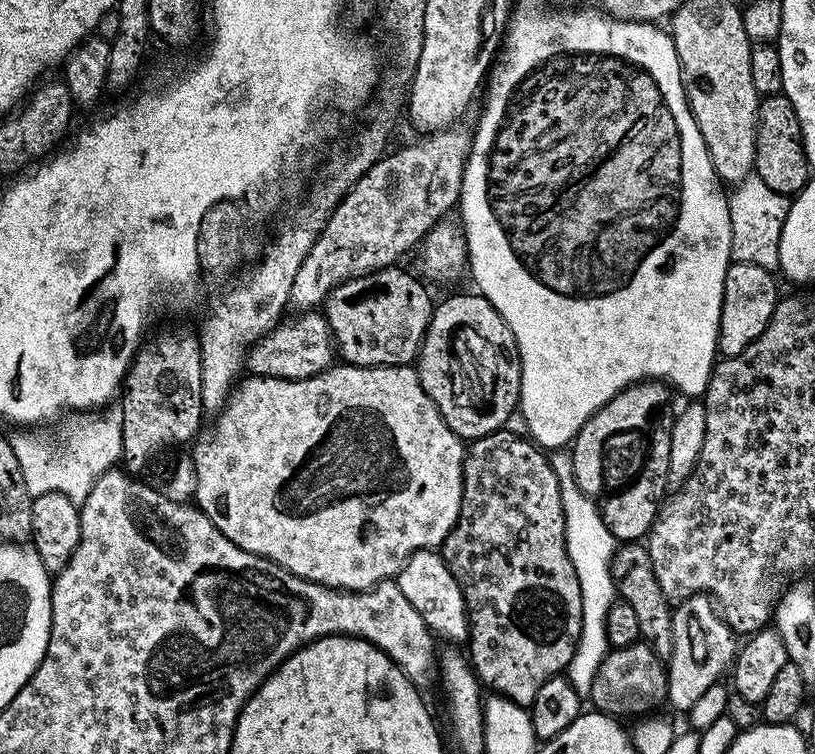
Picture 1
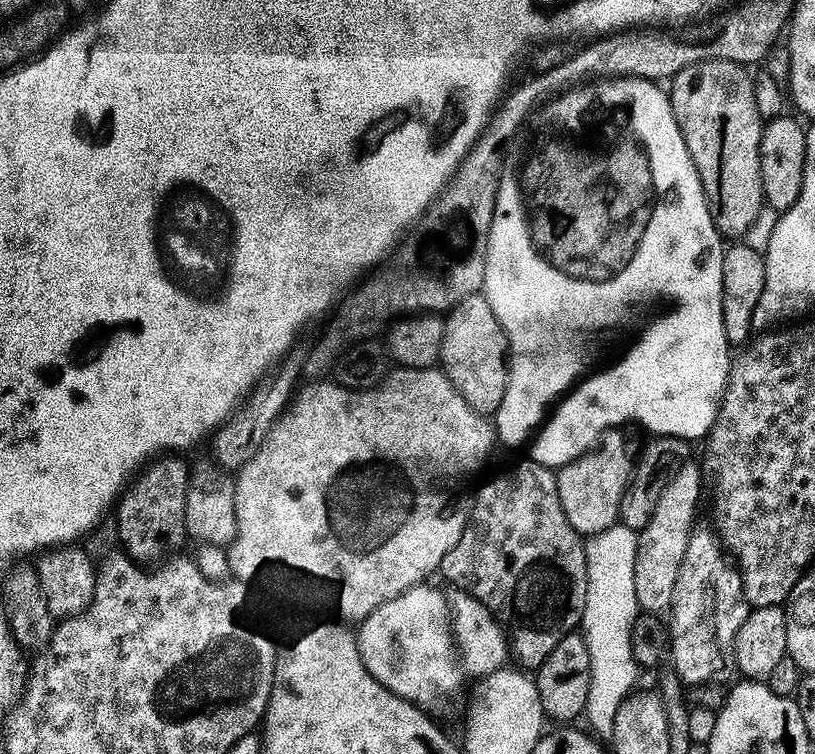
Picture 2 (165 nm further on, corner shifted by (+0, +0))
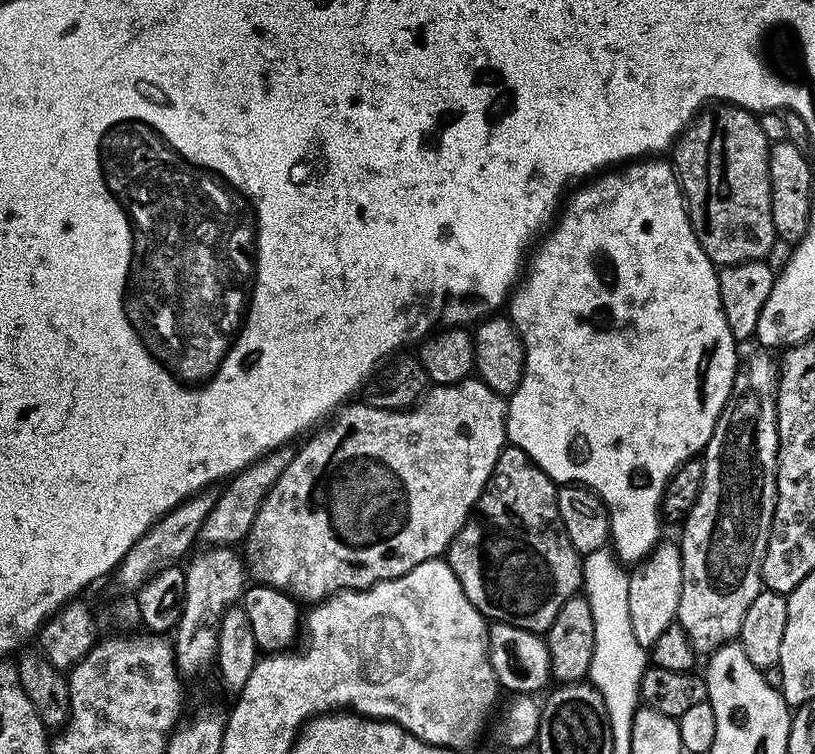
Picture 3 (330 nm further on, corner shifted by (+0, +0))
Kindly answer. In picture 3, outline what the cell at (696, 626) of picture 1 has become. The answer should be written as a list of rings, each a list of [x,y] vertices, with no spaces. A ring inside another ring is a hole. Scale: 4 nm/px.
[[[771,355],[752,356],[748,361],[741,363],[736,370],[736,377],[732,383],[732,389],[728,395],[728,401],[724,403],[719,418],[714,426],[714,434],[710,434],[710,442],[704,448],[702,459],[704,461],[704,477],[702,478],[702,490],[698,494],[698,502],[694,502],[694,510],[684,520],[682,531],[684,533],[678,537],[680,553],[682,554],[682,594],[678,598],[678,614],[676,619],[686,630],[686,638],[690,638],[690,646],[698,654],[710,654],[716,648],[721,648],[723,644],[735,641],[742,630],[742,618],[746,618],[746,610],[750,610],[750,602],[758,598],[762,591],[760,583],[760,571],[762,570],[762,558],[766,554],[766,546],[770,538],[772,529],[772,519],[776,509],[776,495],[778,486],[776,485],[776,459],[778,458],[778,422],[776,421],[776,381],[778,379],[778,364],[775,359],[771,360]]]

